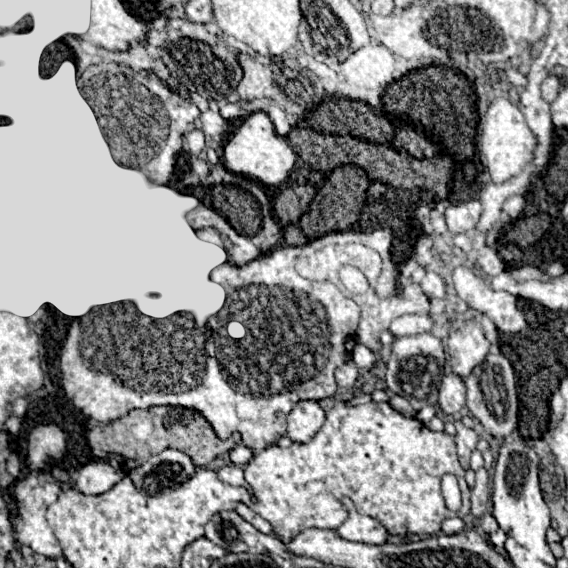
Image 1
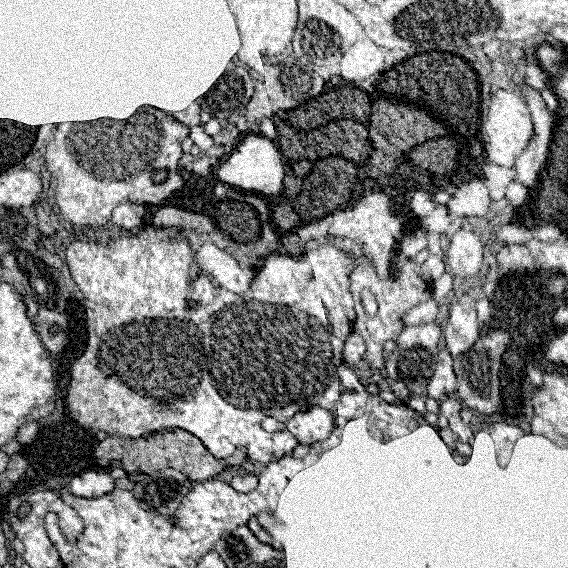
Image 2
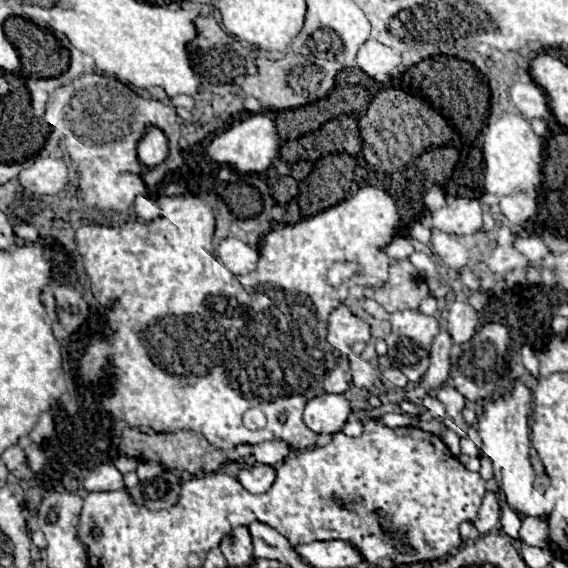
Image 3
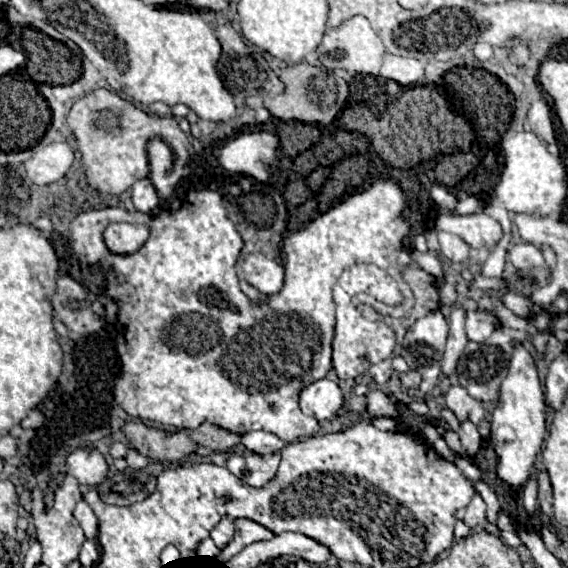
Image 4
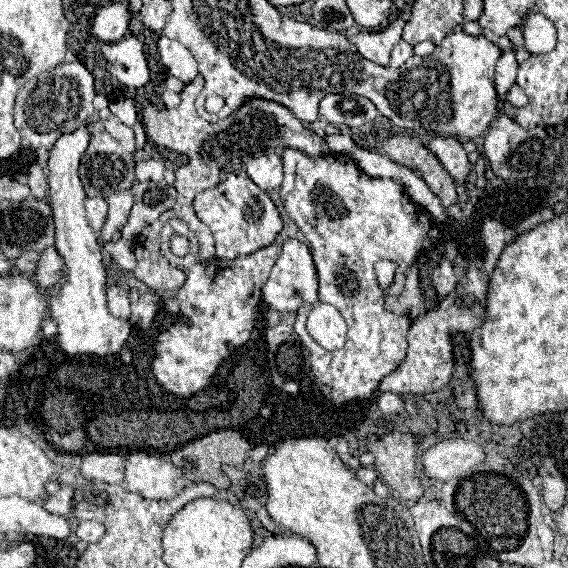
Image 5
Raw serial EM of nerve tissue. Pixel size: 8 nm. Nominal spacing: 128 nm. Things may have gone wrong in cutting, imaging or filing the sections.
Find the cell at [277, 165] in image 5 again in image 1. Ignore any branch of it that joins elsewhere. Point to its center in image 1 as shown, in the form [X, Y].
[307, 419]

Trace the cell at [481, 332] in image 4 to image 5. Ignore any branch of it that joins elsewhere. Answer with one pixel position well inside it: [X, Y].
[95, 212]

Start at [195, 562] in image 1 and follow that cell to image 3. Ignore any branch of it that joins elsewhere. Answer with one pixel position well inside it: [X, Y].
[217, 564]

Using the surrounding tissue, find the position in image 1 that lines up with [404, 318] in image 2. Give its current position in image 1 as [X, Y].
[407, 322]

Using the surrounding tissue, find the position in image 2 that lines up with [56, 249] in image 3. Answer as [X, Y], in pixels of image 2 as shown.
[48, 266]

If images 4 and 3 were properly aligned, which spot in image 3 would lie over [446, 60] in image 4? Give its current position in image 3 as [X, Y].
[435, 51]

